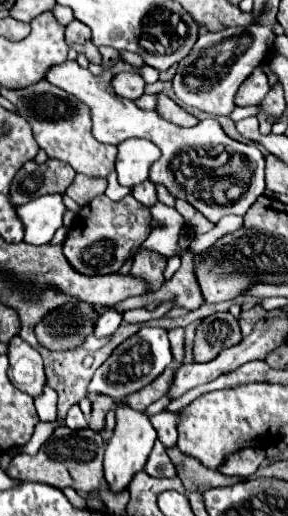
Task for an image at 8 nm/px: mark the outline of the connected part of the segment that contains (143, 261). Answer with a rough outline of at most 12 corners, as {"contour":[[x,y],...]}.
{"contour":[[153,250],[133,256],[131,274],[159,290],[167,258]]}

